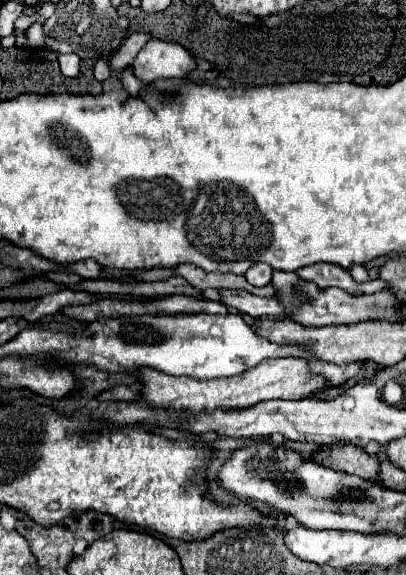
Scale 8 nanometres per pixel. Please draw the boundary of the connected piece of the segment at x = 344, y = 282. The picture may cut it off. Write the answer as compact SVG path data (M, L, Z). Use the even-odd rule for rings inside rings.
M315 263L311 267L301 267L297 271L297 275L305 281L313 281L319 287L339 287L347 293L351 291L363 291L363 293L377 293L387 289L387 283L383 283L381 279L375 281L367 281L367 283L355 283L353 277L349 275L349 271L345 271L343 267L335 267L333 263Z

